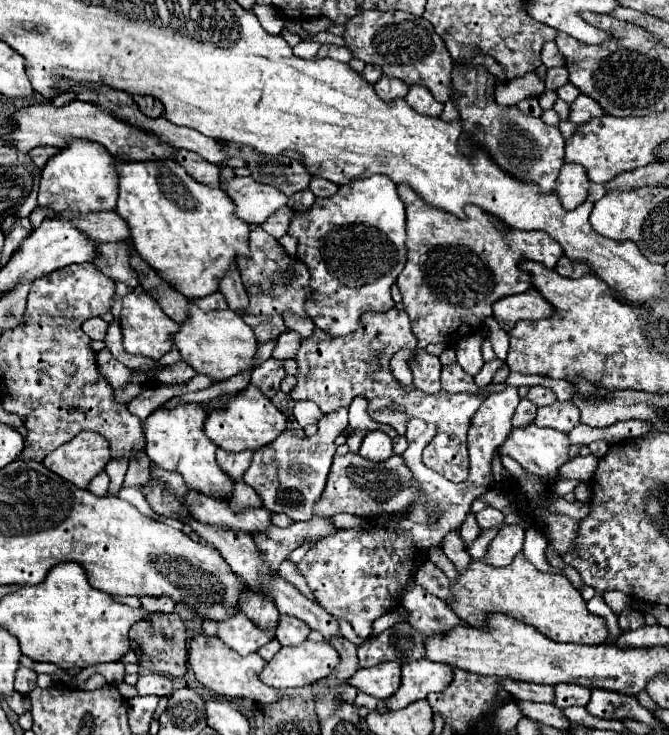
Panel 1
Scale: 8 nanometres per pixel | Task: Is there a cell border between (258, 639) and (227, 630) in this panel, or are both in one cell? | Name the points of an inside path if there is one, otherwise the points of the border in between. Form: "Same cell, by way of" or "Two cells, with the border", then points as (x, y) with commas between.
Same cell, by way of (242, 634)

